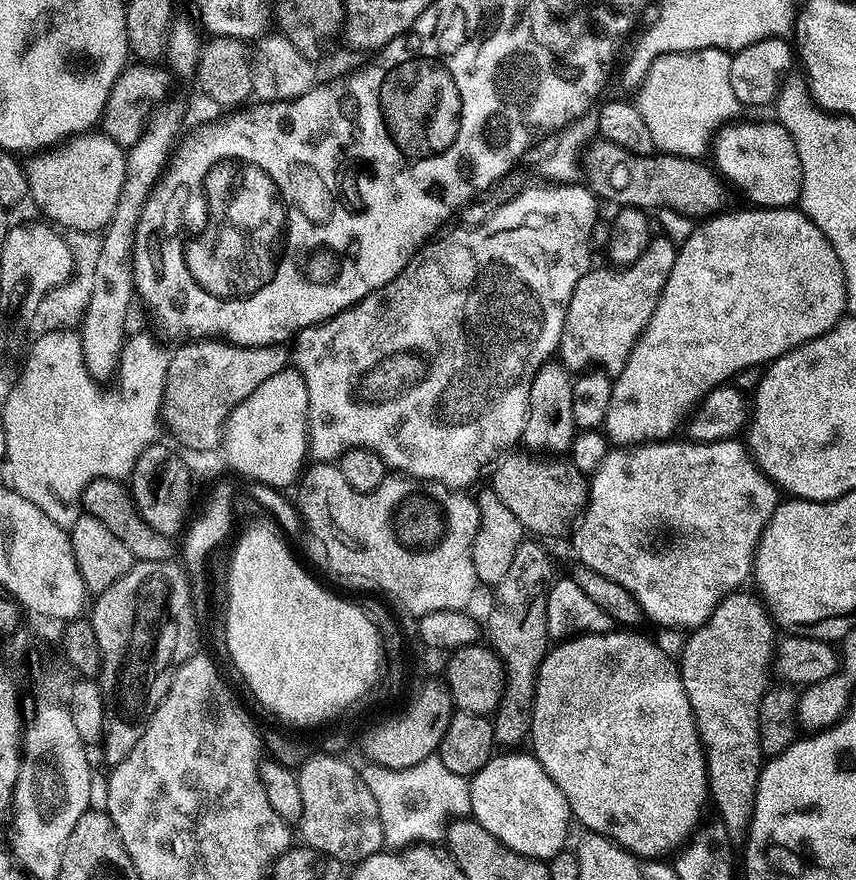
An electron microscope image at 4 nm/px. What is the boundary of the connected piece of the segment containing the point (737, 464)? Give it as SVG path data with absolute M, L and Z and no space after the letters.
M739 439L719 440L705 444L672 444L673 442L649 442L632 447L616 446L608 451L602 466L591 473L588 485L588 501L584 505L574 527L571 529L572 548L578 559L584 563L587 570L597 572L624 586L640 603L645 617L656 624L665 624L668 628L688 628L695 630L714 614L718 602L722 602L728 595L737 591L744 579L751 577L756 562L756 548L760 545L760 537L764 527L770 522L778 503L778 490L763 472L753 463L745 445Z

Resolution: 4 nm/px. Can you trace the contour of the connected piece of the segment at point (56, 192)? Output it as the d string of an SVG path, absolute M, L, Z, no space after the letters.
M89 130L69 139L56 149L36 154L27 161L28 194L31 203L36 203L45 212L47 219L61 229L73 228L76 232L96 232L107 228L114 218L114 210L118 206L119 195L128 178L128 157L125 149L120 148L103 131Z

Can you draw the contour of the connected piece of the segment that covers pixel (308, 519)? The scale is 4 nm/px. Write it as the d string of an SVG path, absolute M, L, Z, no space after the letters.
M312 462L305 467L298 483L295 485L294 503L299 512L303 527L312 531L314 539L320 543L320 548L324 551L324 556L328 559L328 564L340 576L353 576L356 580L369 580L372 584L377 584L384 592L389 592L402 607L408 612L413 612L416 618L425 616L427 612L434 610L464 610L469 606L472 595L478 589L476 571L474 570L474 558L472 557L472 547L474 538L478 534L480 526L480 511L476 505L475 499L467 491L458 488L447 488L444 484L438 483L437 480L419 480L413 476L403 474L388 474L373 492L359 492L342 478L342 470L332 462Z

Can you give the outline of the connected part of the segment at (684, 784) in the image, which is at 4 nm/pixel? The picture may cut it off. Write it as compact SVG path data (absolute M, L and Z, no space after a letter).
M613 630L603 632L602 634L590 634L589 636L573 636L570 640L559 641L555 646L549 647L548 653L544 656L544 661L541 662L536 670L536 693L534 694L534 702L532 703L532 730L530 733L530 751L535 756L536 761L542 766L542 770L546 770L546 774L550 774L550 778L554 782L554 786L558 786L558 790L562 790L562 794L566 794L566 802L570 806L575 823L581 824L581 829L589 832L597 832L599 836L604 836L608 840L614 841L627 852L634 853L635 856L641 858L664 858L668 851L671 853L680 845L687 841L688 837L696 831L701 823L700 815L704 812L704 803L709 803L708 795L708 767L706 766L706 758L704 757L704 748L700 744L700 735L696 729L694 722L694 714L690 710L690 698L686 698L686 686L682 686L682 678L680 677L680 669L677 661L672 660L655 644L652 640L647 640L644 636L635 636L636 632L632 630Z

